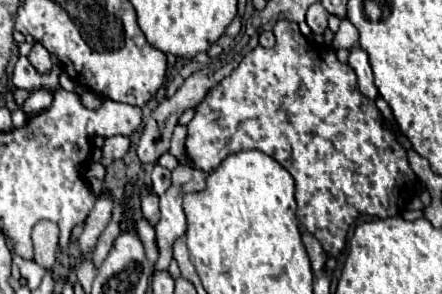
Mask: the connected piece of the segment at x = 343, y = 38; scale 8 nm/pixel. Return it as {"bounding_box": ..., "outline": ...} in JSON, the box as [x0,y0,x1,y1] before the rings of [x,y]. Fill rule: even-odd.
{"bounding_box":[334,20,360,50],"outline":[[[342,20],[340,22],[340,28],[338,28],[338,32],[336,32],[336,36],[334,36],[334,48],[338,50],[338,48],[354,48],[354,46],[358,46],[358,40],[360,40],[360,36],[358,36],[358,30],[352,26],[352,22],[350,20]]]}

